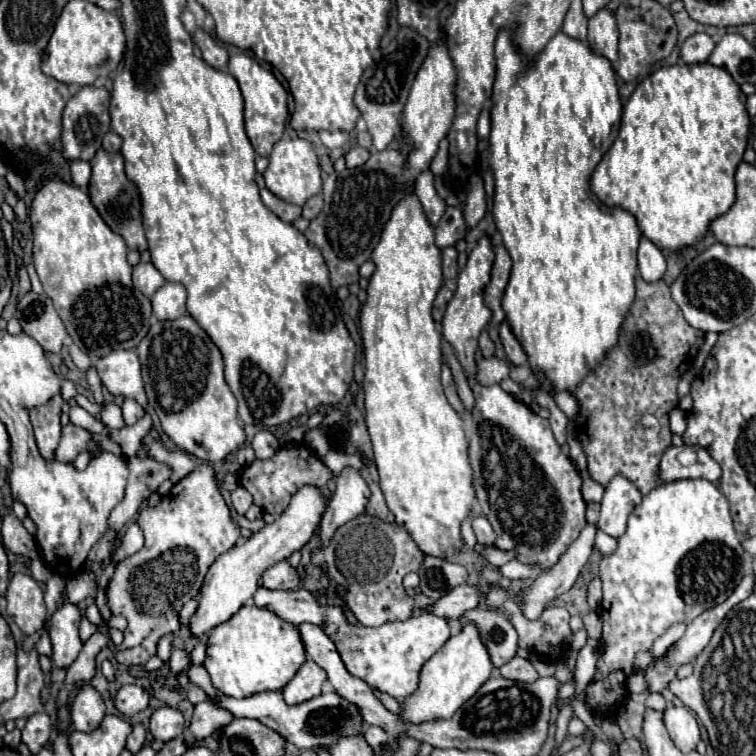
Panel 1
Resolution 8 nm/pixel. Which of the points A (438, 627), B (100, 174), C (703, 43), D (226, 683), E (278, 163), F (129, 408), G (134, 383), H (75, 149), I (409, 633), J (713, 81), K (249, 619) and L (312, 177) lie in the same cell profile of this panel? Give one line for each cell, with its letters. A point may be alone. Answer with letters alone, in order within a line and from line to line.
A I
B
C
D K
E L
F
G
H
J

